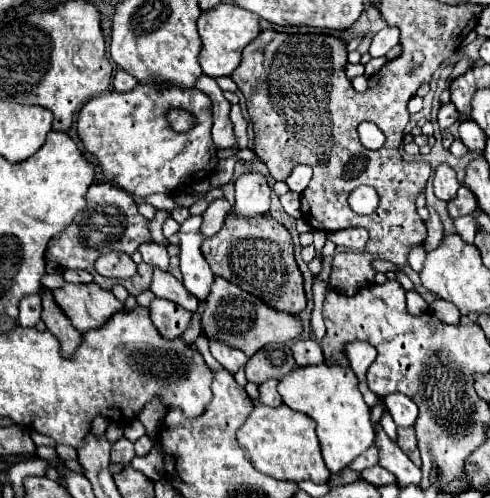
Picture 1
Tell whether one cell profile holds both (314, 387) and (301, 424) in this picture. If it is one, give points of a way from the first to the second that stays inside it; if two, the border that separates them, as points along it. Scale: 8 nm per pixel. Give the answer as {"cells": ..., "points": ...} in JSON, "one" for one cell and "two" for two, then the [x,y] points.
{"cells":"two","points":[[283,403],[293,411],[306,414],[315,422],[321,453],[324,457],[325,465],[331,474]]}

